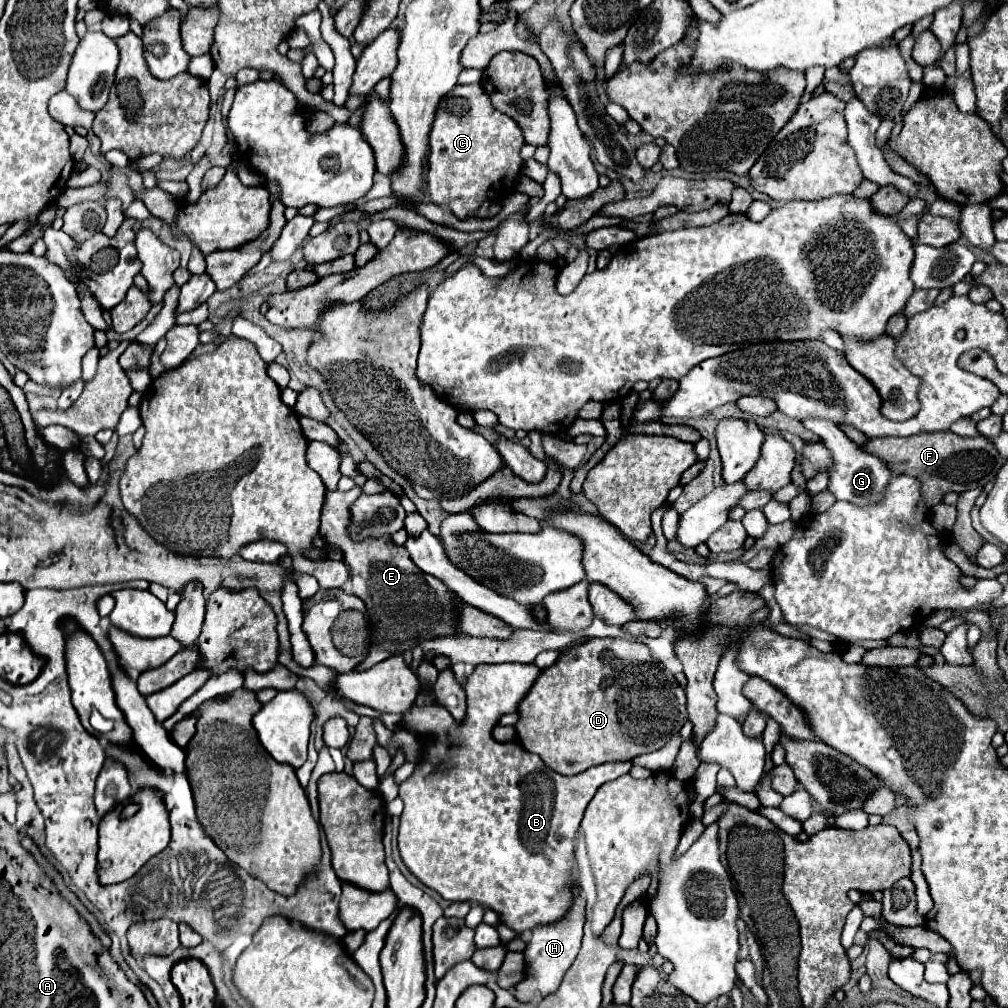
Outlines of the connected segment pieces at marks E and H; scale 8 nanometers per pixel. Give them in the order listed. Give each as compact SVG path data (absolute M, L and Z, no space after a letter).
M355 487L347 493L343 491L329 491L325 495L325 505L321 511L321 525L319 525L319 535L325 539L325 543L339 545L343 551L343 561L351 567L351 589L353 593L363 599L369 621L371 621L371 647L367 659L357 667L357 669L371 669L373 665L381 663L383 659L391 655L403 655L405 651L411 651L415 645L419 645L425 639L435 639L439 635L461 635L459 631L459 609L457 601L461 601L447 585L433 575L427 575L411 563L411 557L407 551L391 541L391 537L379 537L379 539L367 539L363 543L353 543L347 533L349 517L351 517L351 503L361 495L361 489Z
M575 883L573 885L573 907L567 913L567 917L561 919L559 923L539 925L539 927L535 927L535 931L531 931L531 939L529 939L525 951L523 951L523 955L525 955L525 977L521 979L521 983L517 983L513 987L513 995L515 995L517 1001L531 1003L535 999L535 993L541 993L543 997L547 997L553 991L557 991L559 983L563 981L563 975L567 973L567 969L571 967L571 963L575 961L575 957L581 949L583 923L585 923L585 903L579 897L577 883Z

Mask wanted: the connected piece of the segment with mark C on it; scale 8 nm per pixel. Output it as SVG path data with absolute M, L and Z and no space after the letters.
M481 83L457 85L447 99L439 103L429 143L429 201L447 205L457 219L467 219L485 201L501 201L501 195L515 191L515 181L523 165L519 155L525 143L523 131L509 115L493 107Z

